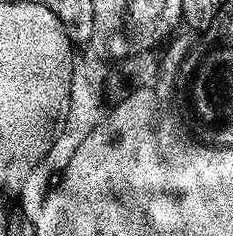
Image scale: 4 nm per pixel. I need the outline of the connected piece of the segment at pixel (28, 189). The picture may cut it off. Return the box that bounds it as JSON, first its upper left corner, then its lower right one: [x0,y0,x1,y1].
[20,53,107,215]

